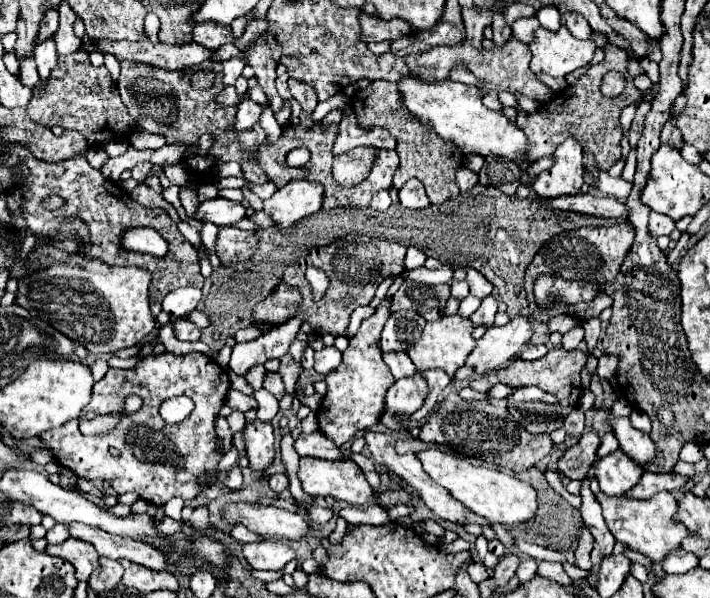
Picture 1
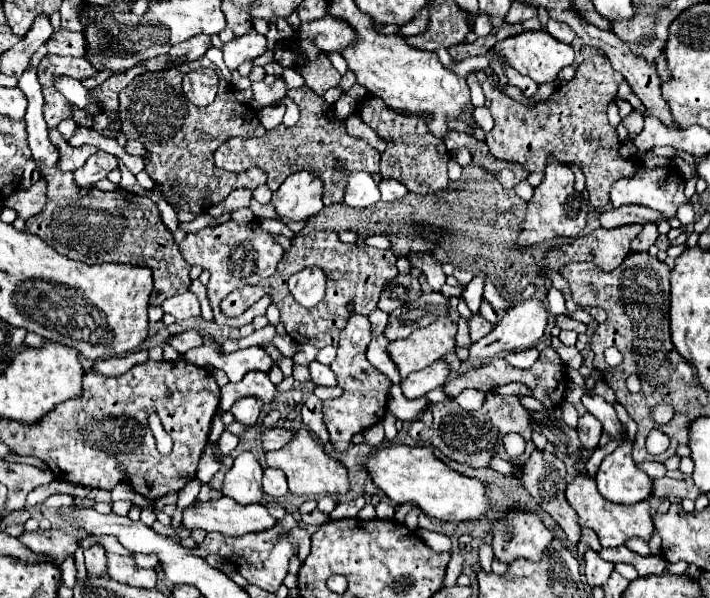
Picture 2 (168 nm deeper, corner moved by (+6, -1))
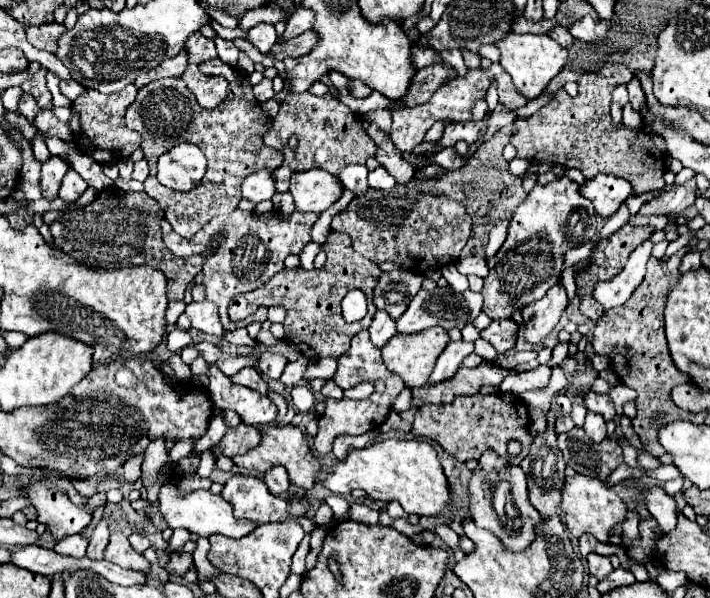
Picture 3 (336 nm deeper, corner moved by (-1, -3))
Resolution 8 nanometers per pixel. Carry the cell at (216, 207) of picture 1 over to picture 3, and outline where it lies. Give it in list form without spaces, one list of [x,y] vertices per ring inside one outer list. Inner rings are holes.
[[[258,171],[258,173],[250,175],[248,181],[242,181],[242,197],[252,203],[272,199],[274,193],[276,193],[274,181],[268,171]]]

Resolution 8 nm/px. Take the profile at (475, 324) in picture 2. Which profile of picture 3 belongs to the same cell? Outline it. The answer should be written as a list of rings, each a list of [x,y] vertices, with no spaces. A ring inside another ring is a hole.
[[[512,319],[492,321],[490,327],[486,327],[484,331],[480,331],[482,339],[486,339],[488,343],[492,343],[498,353],[506,353],[506,351],[510,351],[514,347],[516,333],[518,333],[518,325]]]

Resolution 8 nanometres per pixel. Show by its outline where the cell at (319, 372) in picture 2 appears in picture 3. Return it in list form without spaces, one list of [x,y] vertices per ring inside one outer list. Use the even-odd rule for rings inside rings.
[[[326,379],[324,381],[324,387],[322,387],[322,395],[324,397],[332,397],[332,399],[342,399],[342,389],[336,385],[334,379]]]

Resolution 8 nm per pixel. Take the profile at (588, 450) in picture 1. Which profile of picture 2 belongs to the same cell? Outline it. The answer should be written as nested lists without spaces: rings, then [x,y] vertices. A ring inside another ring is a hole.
[[[585,413],[579,417],[579,439],[583,443],[583,447],[597,447],[599,445],[599,437],[601,437],[601,421],[597,421],[591,413]]]

